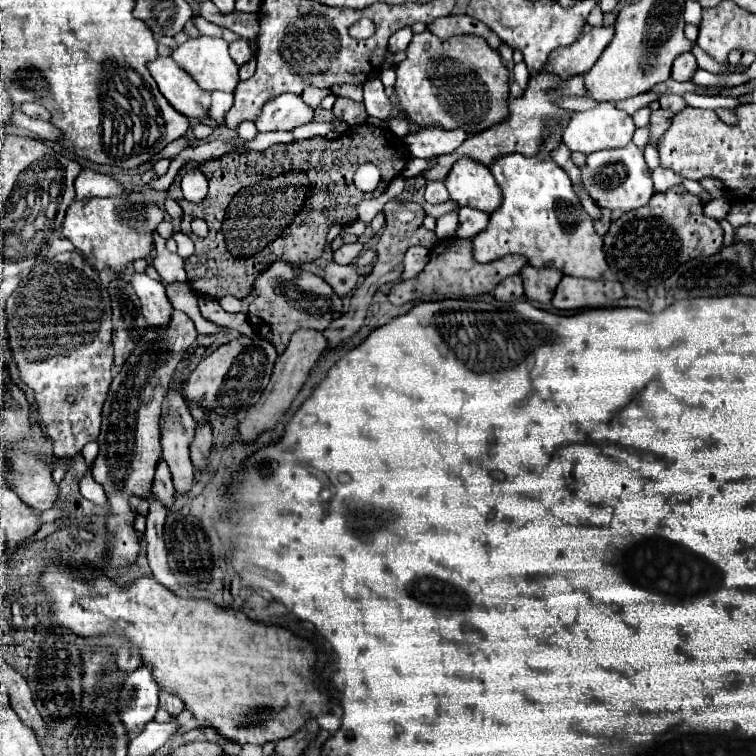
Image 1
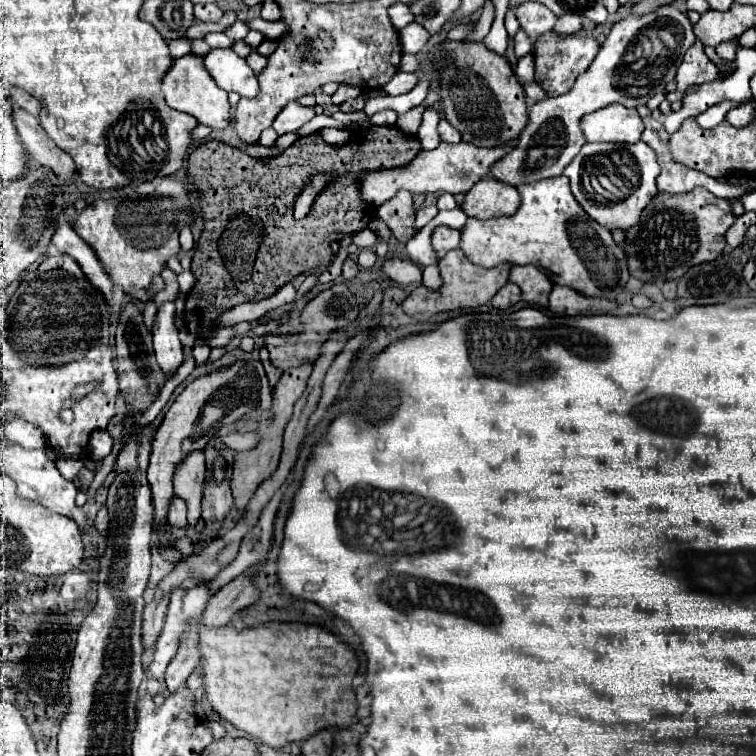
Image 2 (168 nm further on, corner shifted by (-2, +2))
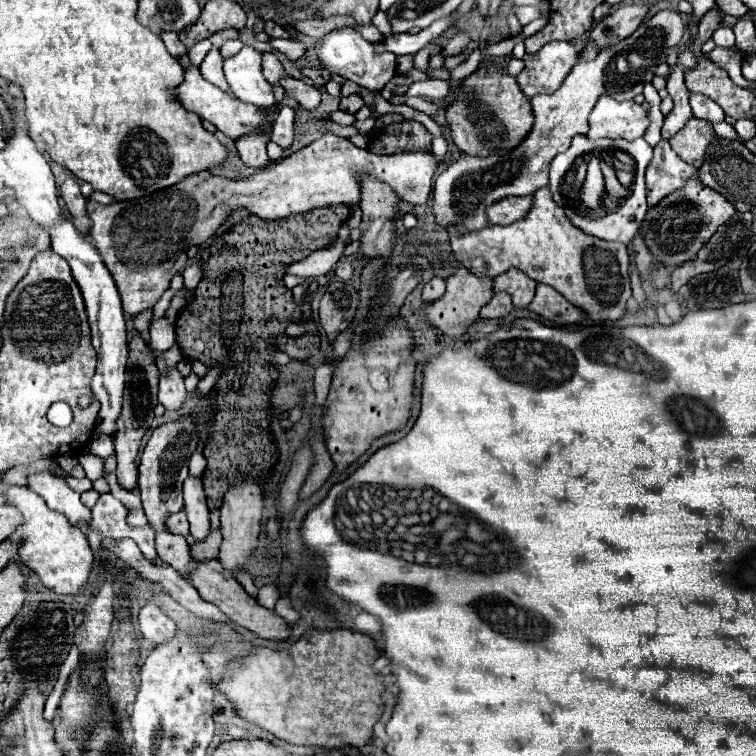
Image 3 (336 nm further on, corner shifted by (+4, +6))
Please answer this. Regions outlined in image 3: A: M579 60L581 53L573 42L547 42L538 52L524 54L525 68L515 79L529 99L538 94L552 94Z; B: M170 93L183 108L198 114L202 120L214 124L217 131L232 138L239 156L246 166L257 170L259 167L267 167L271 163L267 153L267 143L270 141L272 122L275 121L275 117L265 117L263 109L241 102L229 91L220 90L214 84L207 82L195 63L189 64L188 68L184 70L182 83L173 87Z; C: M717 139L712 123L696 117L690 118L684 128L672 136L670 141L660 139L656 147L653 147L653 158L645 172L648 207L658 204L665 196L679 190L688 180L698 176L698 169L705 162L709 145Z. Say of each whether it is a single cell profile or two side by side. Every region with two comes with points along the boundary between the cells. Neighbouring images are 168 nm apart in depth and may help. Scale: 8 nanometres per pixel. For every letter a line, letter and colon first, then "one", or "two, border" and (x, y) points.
A: one
B: two, border (271, 122), (267, 122), (259, 130), (240, 135), (235, 141)
C: two, border (669, 141), (671, 148), (697, 170)

